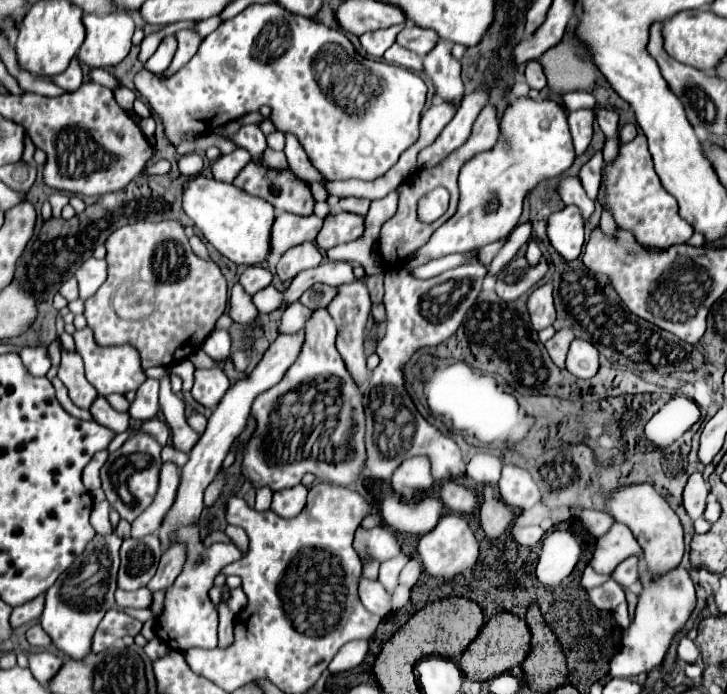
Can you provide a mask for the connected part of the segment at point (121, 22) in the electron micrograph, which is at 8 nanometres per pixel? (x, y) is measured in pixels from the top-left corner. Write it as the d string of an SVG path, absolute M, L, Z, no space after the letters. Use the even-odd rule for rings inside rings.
M84 15L86 39L78 51L78 61L88 67L110 67L120 63L130 47L134 35L134 21L130 15Z

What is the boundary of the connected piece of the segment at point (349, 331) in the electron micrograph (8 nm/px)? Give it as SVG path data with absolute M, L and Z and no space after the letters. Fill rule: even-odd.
M362 279L348 283L348 285L338 285L336 287L336 295L334 301L330 301L330 305L326 307L330 317L336 321L338 327L338 339L336 339L336 347L348 367L348 371L352 373L352 377L356 377L356 381L366 381L368 379L368 369L366 369L366 355L364 355L364 329L368 323L368 315L370 315L370 295L368 289L364 285Z

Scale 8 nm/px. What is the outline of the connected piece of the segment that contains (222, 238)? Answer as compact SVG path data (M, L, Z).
M196 175L184 189L182 207L200 233L230 261L238 265L258 265L268 259L272 225L276 221L276 211L268 201L238 189L232 183Z

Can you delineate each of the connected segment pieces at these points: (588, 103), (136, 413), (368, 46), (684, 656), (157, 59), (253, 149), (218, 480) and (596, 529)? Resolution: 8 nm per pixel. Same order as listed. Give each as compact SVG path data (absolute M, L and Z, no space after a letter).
M572 91L572 93L564 93L560 95L562 105L566 107L566 111L576 111L576 109L584 109L584 107L594 107L596 101L590 93L584 91Z
M148 379L144 381L144 385L138 389L136 399L130 403L130 417L132 419L152 419L158 411L158 381L156 379Z
M394 25L394 27L386 27L386 29L378 29L378 31L370 31L360 35L360 45L366 51L366 55L370 59L380 61L384 51L388 47L392 47L392 43L396 41L396 33L400 33L404 25Z
M682 637L680 643L678 643L678 657L684 663L696 663L698 657L700 657L700 651L698 651L698 647L688 637Z
M170 35L170 37L164 37L160 47L156 49L156 53L144 63L144 69L152 71L152 73L160 73L164 69L168 69L168 65L172 63L172 57L178 49L178 41L176 41L176 35Z
M258 123L244 125L244 127L232 137L232 141L234 141L238 147L248 149L250 155L252 155L252 161L260 163L260 155L262 155L262 151L266 149L266 137L264 137L264 133L262 133L262 129L260 129Z
M220 469L220 471L218 471L218 475L214 477L214 481L212 481L212 483L206 487L206 491L204 491L204 507L212 507L212 505L220 499L224 482L224 471Z
M584 509L580 513L580 521L584 523L588 531L595 539L602 537L607 533L608 527L612 527L616 521L608 515L604 517L604 511L594 511L594 509Z

